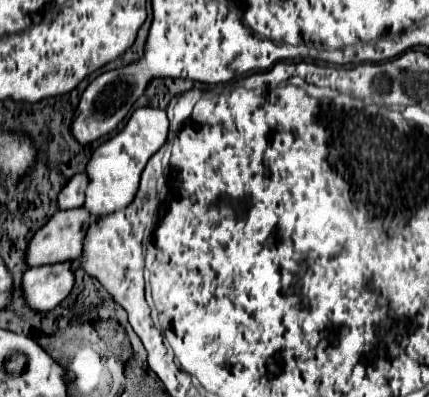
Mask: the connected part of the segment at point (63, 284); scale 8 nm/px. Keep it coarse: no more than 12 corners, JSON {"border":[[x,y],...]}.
{"border":[[67,262],[29,268],[25,306],[53,310],[73,288]]}

